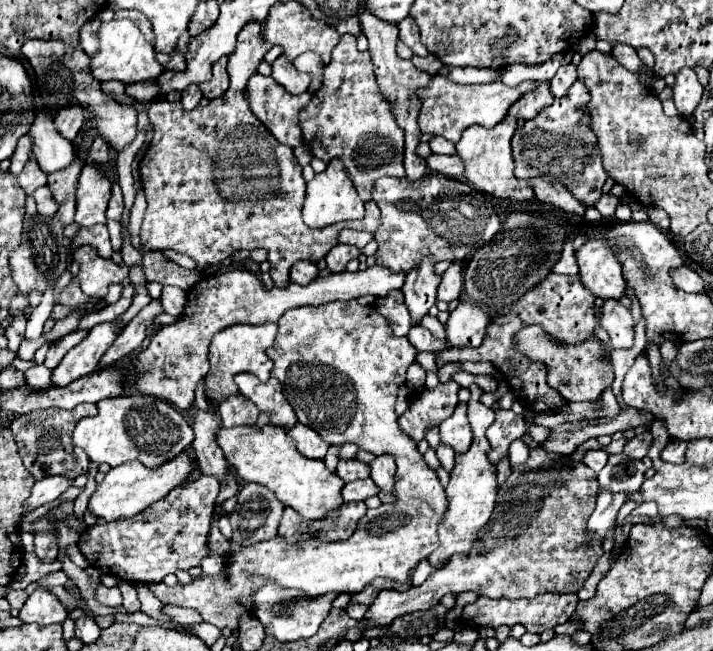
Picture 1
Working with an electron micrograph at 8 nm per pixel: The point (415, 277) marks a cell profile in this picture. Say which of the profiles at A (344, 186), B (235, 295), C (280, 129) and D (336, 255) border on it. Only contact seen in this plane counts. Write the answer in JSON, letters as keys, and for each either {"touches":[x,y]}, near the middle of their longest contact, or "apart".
{"A":"apart","B":{"touches":[404,280]},"C":"apart","D":"apart"}

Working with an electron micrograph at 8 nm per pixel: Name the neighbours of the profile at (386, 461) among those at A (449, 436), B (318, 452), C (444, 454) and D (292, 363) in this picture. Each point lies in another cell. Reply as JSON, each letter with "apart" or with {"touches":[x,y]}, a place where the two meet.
{"A":"apart","B":"apart","C":"apart","D":{"touches":[395,468]}}

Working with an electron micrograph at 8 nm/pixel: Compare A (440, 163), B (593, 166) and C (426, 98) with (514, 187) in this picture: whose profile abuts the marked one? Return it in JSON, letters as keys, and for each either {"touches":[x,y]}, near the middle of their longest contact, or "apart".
{"A":{"touches":[461,163]},"B":{"touches":[513,158]},"C":{"touches":[479,125]}}

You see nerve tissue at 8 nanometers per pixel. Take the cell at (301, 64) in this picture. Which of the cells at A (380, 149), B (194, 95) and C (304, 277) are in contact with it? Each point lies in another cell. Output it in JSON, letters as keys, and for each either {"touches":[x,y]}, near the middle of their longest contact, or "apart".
{"A":{"touches":[323,75]},"B":"apart","C":"apart"}

